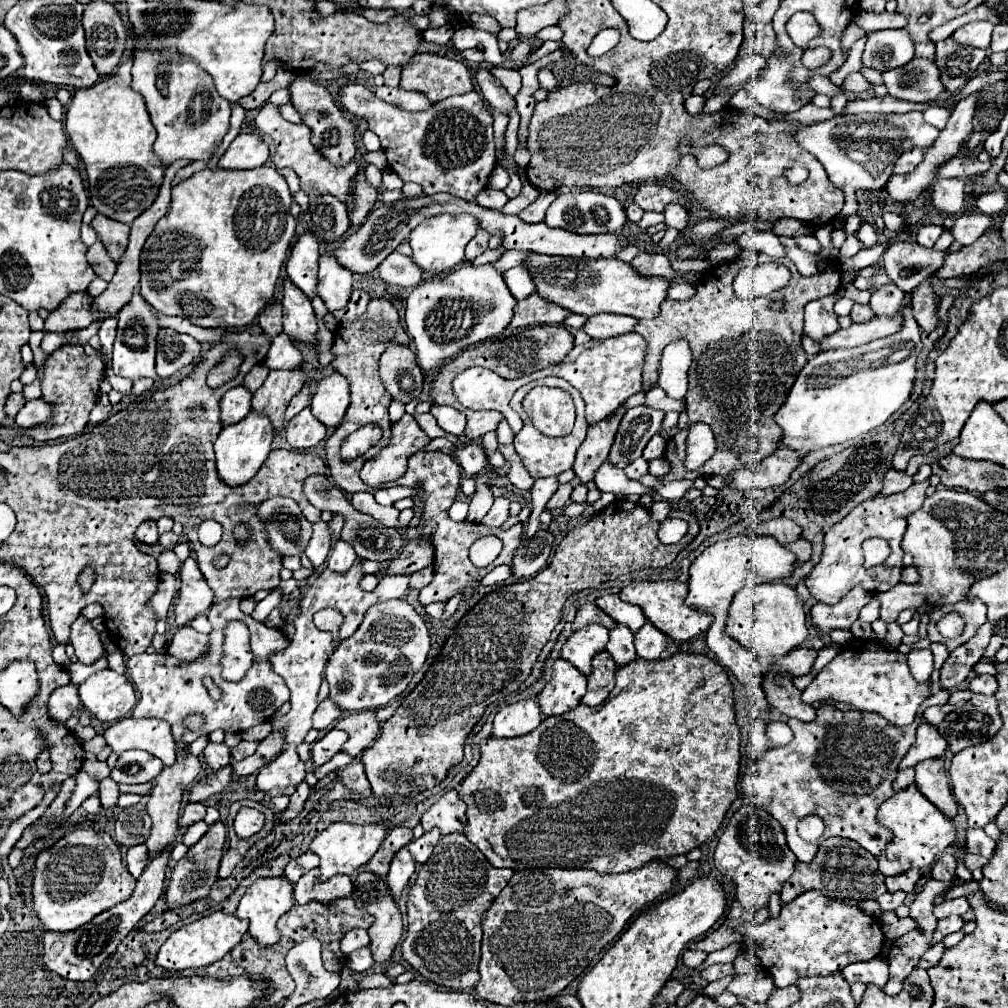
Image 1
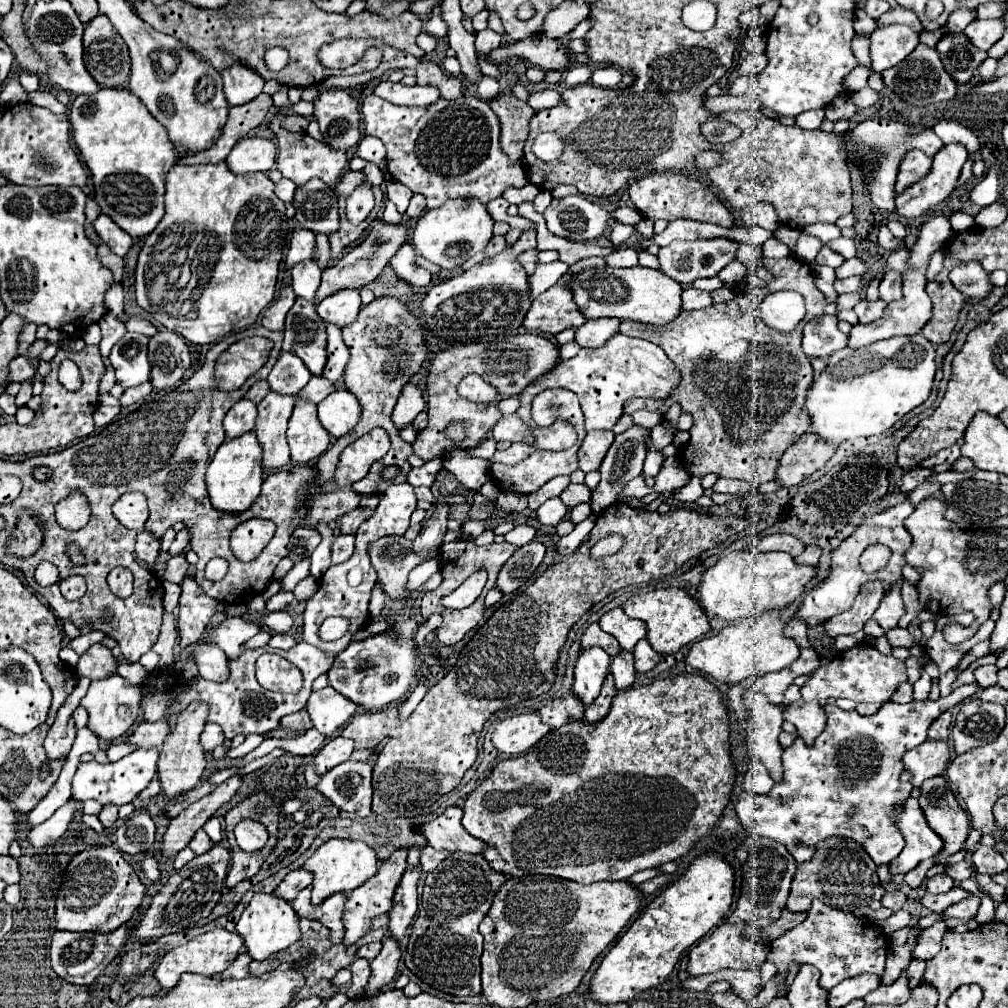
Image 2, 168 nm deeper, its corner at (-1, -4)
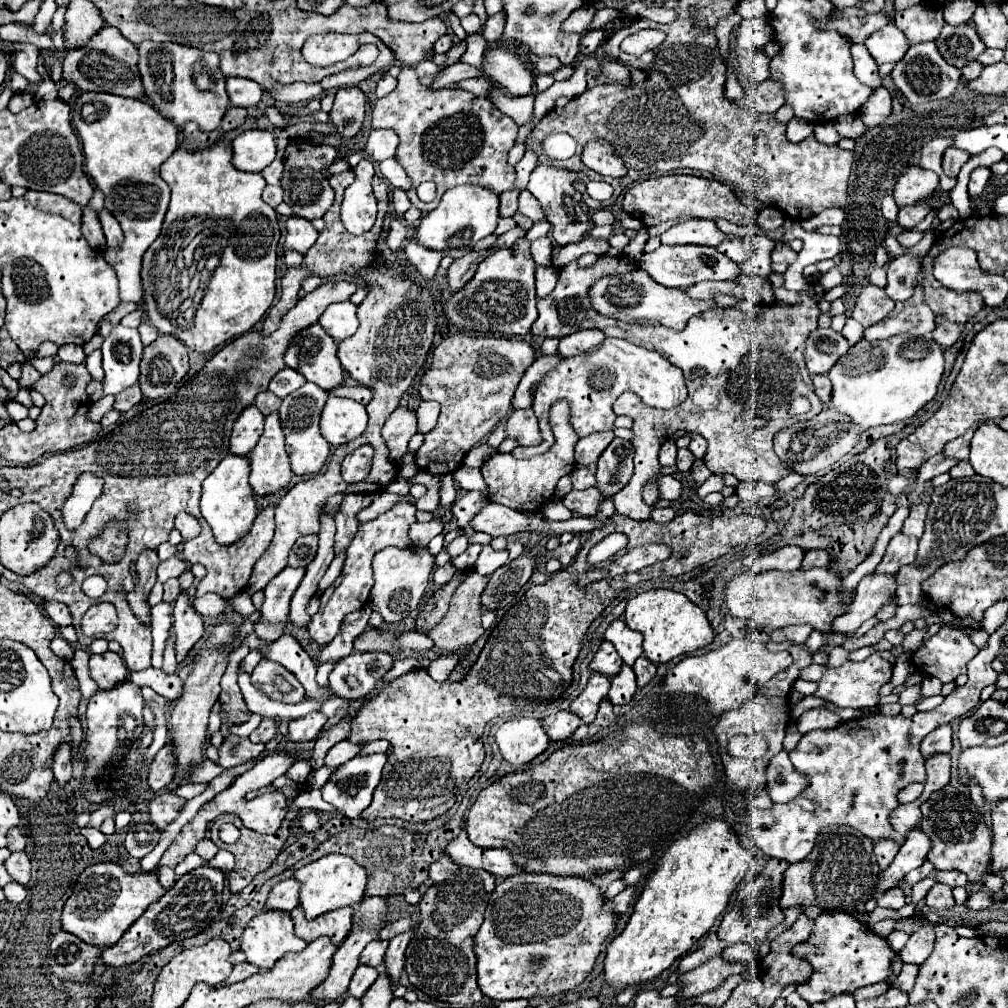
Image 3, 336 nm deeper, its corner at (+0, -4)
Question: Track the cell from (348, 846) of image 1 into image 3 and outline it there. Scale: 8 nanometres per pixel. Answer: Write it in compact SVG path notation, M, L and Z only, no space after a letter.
M333 854L333 856L323 856L321 860L315 860L303 866L301 870L297 870L295 880L301 882L299 906L303 908L305 918L313 920L325 912L357 904L363 898L367 876L365 876L365 868L357 866L357 862L349 860L349 856Z

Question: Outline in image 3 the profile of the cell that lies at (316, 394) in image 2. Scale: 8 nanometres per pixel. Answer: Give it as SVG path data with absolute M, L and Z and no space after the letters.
M339 386L335 388L333 392L329 392L331 396L343 396L343 398L351 398L355 402L363 402L363 404L369 404L369 400L373 398L373 392L367 388L367 386Z

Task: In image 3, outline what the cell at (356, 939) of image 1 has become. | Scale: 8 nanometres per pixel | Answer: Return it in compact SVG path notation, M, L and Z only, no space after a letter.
M373 940L373 942L369 942L369 944L365 946L365 950L361 952L361 964L379 968L379 966L383 964L387 944L389 944L389 942L385 942L385 940Z

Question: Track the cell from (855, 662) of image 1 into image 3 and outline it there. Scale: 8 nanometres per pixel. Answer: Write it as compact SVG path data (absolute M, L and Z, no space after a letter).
M871 654L863 662L845 662L839 668L811 664L801 670L799 678L817 682L819 690L815 694L839 708L875 708L879 704L879 688L891 680L891 664L879 654Z

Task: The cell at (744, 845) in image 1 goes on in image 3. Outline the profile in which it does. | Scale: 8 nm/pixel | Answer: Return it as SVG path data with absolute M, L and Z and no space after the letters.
M771 858L767 862L767 866L763 868L761 874L755 876L753 882L749 882L743 890L739 890L731 910L723 916L723 922L719 926L719 936L725 942L753 942L759 946L759 952L763 952L763 956L769 952L769 946L765 946L767 942L767 934L769 930L773 930L777 924L783 922L783 910L779 908L779 898L781 898L781 880L783 880L783 872L789 866L789 862L785 860L777 860Z

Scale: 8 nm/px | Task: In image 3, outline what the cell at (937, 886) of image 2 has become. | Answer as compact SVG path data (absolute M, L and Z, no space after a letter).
M935 884L927 896L925 896L925 904L935 910L935 912L941 912L941 910L953 910L955 906L955 900L953 900L953 894L951 894L951 888L945 888L943 884Z

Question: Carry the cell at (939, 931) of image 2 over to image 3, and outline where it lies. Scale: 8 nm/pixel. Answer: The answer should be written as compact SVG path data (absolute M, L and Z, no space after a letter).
M923 924L909 936L905 948L899 952L899 958L905 964L921 966L927 960L931 950L933 950L933 926Z

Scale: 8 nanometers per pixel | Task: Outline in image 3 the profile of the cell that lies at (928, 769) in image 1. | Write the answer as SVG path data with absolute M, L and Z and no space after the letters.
M945 786L941 792L933 792L933 796L921 806L921 812L925 816L921 822L921 830L931 840L927 860L937 870L959 870L967 874L971 884L983 880L993 860L993 832L985 826L985 818L981 810L971 802L969 794L955 786Z

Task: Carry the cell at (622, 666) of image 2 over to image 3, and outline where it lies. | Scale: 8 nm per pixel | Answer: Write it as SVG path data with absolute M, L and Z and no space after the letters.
M623 666L621 672L613 678L611 690L609 690L609 702L617 706L625 706L631 702L631 698L637 692L637 682L635 682L635 672L629 666Z

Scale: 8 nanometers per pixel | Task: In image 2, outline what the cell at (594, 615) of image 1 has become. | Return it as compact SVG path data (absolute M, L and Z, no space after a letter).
M598 622L590 624L584 634L582 634L582 648L590 648L590 646L600 646L604 648L610 656L616 656L620 652L620 644L618 640L614 640L614 636L610 636L608 632L604 632Z

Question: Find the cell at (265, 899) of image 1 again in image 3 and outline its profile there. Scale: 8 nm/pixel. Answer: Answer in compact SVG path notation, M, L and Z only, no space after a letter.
M269 910L259 912L249 922L249 926L245 928L243 938L241 938L241 952L247 956L247 962L255 964L257 968L265 968L265 970L271 970L275 966L275 962L279 958L283 958L287 952L301 952L305 946L307 946L305 940L295 936L293 922L287 912L269 912Z

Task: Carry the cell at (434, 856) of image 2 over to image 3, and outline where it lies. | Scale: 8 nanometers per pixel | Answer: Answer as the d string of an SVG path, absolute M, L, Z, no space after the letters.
M443 856L441 860L437 860L437 864L433 864L433 868L429 868L429 878L435 882L435 884L441 884L445 882L451 874L455 874L459 870L459 866L449 858L449 856Z

